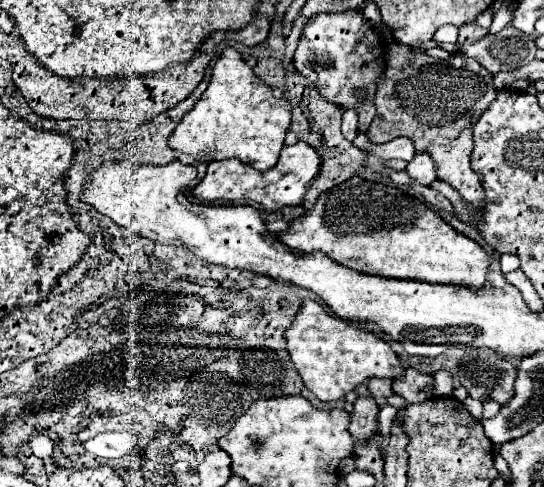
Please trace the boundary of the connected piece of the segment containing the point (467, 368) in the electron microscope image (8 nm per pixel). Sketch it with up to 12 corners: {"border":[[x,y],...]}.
{"border":[[486,350],[460,360],[472,398],[506,404],[516,368]]}

